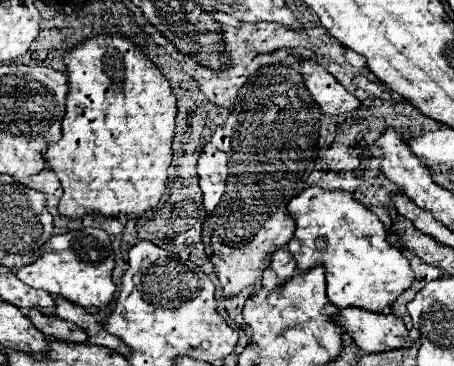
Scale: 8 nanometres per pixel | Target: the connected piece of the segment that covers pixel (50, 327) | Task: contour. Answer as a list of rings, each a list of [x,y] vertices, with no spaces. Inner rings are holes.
[[[33,309],[33,311],[27,311],[29,319],[33,321],[33,325],[45,333],[49,339],[55,339],[55,341],[65,341],[65,343],[87,343],[89,335],[77,327],[75,323],[69,323],[69,321],[63,321],[59,317],[45,317],[41,311]]]

